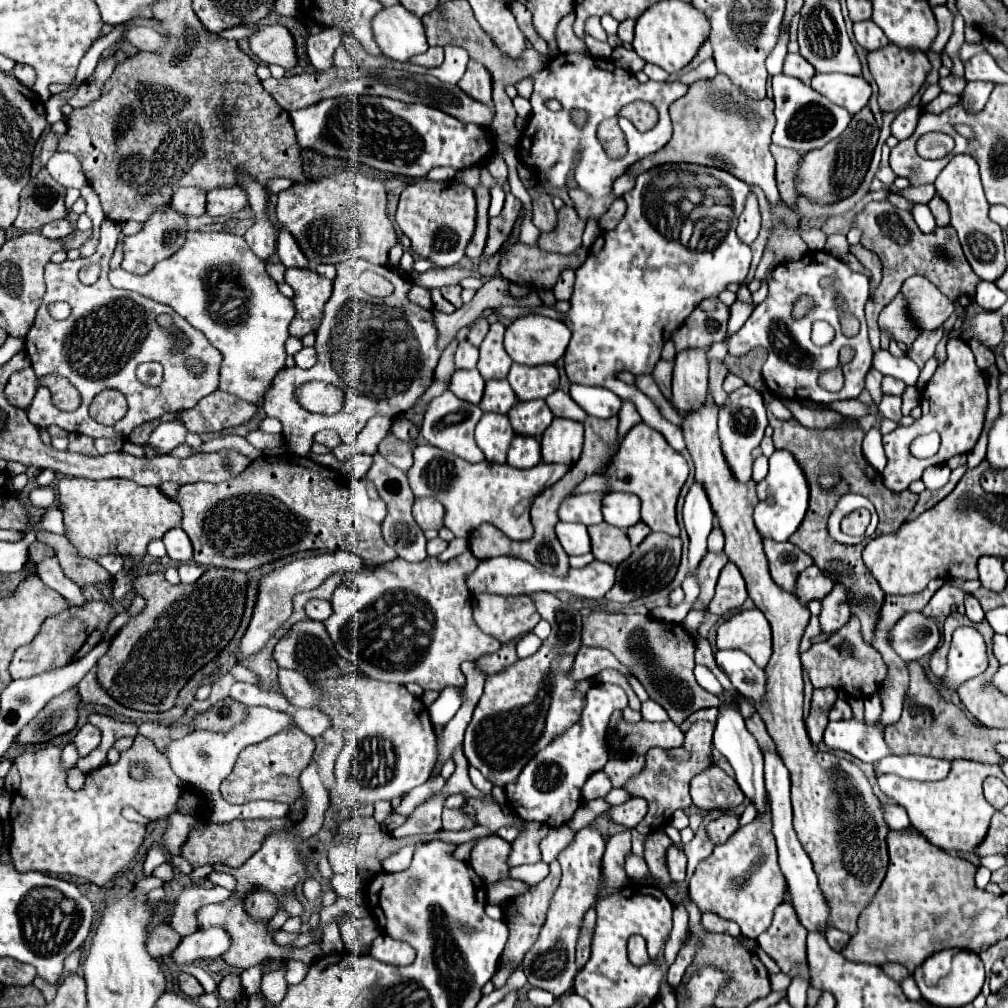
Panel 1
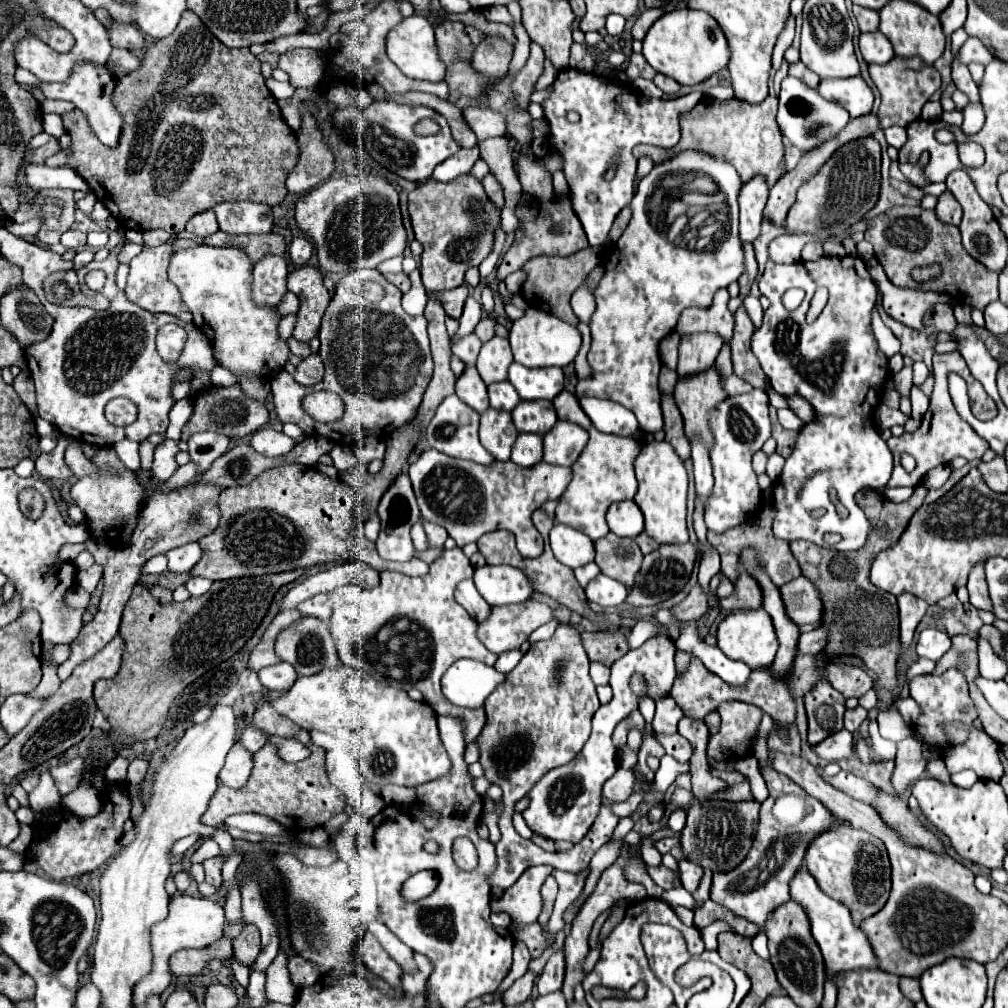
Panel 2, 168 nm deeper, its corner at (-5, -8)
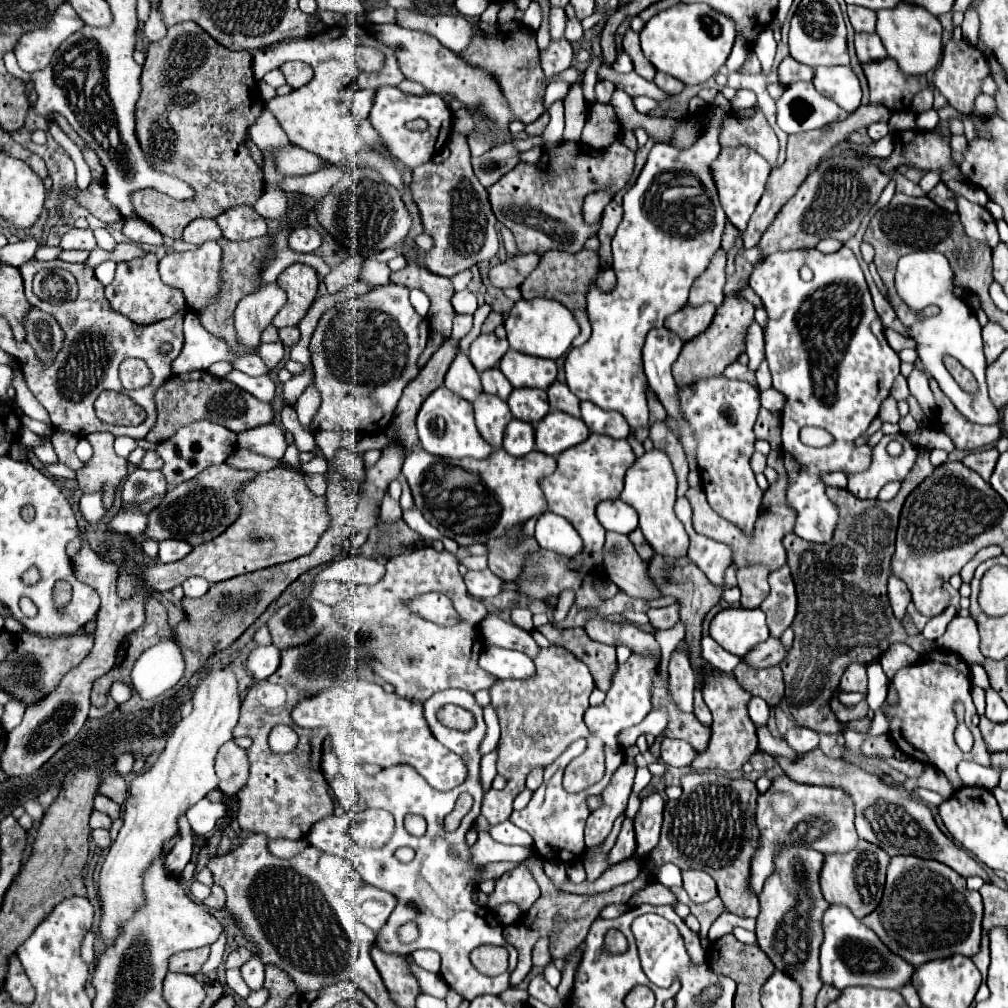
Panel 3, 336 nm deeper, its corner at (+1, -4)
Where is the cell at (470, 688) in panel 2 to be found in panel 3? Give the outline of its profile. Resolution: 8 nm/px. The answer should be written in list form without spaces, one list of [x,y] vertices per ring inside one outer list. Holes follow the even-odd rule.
[[[486,646],[478,658],[480,668],[498,678],[532,678],[536,674],[534,662],[518,650],[500,646]]]

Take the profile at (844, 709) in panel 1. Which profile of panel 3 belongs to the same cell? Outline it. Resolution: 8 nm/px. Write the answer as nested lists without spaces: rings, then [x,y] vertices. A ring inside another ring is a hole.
[[[830,700],[830,708],[832,708],[832,712],[836,714],[838,720],[846,720],[846,722],[862,720],[866,716],[866,712],[868,712],[866,700],[858,702],[856,706],[844,706],[840,700]]]

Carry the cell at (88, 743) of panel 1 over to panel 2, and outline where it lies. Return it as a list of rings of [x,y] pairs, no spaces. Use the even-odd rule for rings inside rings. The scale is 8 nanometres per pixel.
[[[78,756],[78,758],[62,762],[62,764],[58,764],[56,768],[50,770],[62,796],[72,792],[74,788],[78,788],[82,784],[82,780],[84,780],[84,768],[86,768],[86,758]]]

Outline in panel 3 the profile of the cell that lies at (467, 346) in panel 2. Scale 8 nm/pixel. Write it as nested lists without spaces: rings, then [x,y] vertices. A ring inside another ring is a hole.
[[[456,314],[452,338],[460,340],[466,332],[470,332],[470,328],[472,328],[472,314]]]

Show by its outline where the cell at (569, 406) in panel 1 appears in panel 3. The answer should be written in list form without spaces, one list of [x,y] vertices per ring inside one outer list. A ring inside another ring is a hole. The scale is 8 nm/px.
[[[554,382],[548,388],[548,400],[550,400],[550,408],[552,410],[562,410],[568,412],[572,416],[580,416],[580,398],[576,398],[566,384],[562,382]]]

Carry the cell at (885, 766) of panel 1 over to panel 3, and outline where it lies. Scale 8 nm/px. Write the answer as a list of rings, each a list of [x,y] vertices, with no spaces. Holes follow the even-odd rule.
[[[962,762],[958,766],[958,774],[964,780],[964,786],[976,786],[976,788],[986,788],[992,790],[998,786],[1000,772],[992,766],[980,766],[974,762]]]

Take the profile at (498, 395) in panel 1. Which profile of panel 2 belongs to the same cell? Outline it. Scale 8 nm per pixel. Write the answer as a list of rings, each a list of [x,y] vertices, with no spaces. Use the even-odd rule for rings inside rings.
[[[508,380],[498,382],[498,384],[490,384],[488,386],[488,394],[490,394],[490,406],[496,408],[496,410],[510,412],[520,402],[518,392],[514,390],[514,386]]]

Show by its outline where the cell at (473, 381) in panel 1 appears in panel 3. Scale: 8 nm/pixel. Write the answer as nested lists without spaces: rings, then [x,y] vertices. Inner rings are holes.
[[[458,354],[454,358],[454,362],[446,374],[444,386],[468,402],[474,402],[474,398],[482,392],[480,374],[476,372],[476,368],[472,366],[472,362],[468,360],[466,354]]]

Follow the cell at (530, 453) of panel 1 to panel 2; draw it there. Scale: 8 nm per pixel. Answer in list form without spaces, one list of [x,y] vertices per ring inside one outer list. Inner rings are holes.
[[[518,434],[512,446],[512,462],[522,468],[542,462],[542,438],[536,438],[536,434]]]

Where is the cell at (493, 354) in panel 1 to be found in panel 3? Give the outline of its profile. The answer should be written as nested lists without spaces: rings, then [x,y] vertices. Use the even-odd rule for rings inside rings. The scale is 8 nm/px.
[[[480,334],[470,344],[468,358],[478,372],[484,372],[484,370],[498,366],[500,358],[506,354],[506,350],[508,350],[508,340],[500,340],[500,338],[496,338],[496,334]]]

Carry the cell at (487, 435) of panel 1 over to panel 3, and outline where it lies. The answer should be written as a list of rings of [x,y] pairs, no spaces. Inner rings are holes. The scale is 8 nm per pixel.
[[[482,392],[474,402],[474,414],[476,414],[476,426],[482,434],[482,438],[492,444],[494,448],[502,448],[502,436],[506,430],[506,424],[512,420],[512,412],[504,400],[500,400],[494,394]]]

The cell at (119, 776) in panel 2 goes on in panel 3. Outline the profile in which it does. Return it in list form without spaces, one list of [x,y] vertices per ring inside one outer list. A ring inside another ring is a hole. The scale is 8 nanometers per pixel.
[[[124,754],[122,758],[118,758],[118,760],[116,760],[114,768],[116,768],[116,770],[122,774],[122,776],[126,776],[126,774],[130,774],[130,772],[132,772],[132,766],[134,766],[134,762],[136,762],[134,754]]]

